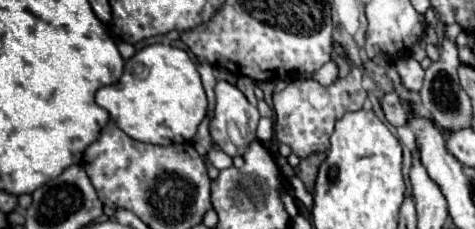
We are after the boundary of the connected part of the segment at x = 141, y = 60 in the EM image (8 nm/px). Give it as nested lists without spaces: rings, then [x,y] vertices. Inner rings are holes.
[[[150,44],[126,62],[126,72],[116,84],[102,86],[96,92],[96,102],[110,114],[110,120],[138,142],[168,146],[192,140],[206,116],[208,102],[190,56],[174,46]]]

